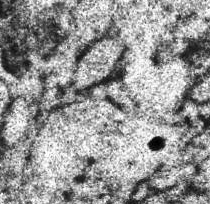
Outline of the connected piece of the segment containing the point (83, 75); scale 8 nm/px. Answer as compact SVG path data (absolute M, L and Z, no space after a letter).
M109 33L93 41L93 45L89 45L89 49L85 49L77 61L77 69L73 75L73 89L85 91L91 89L93 85L107 81L115 73L123 51L125 45L119 35Z

